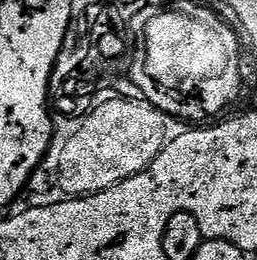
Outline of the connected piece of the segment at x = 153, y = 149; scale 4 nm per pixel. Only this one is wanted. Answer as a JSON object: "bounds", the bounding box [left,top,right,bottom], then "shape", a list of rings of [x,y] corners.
{"bounds":[50,99,172,193],"shape":[[[123,99],[118,104],[110,103],[106,104],[104,108],[98,108],[98,112],[94,112],[94,116],[90,116],[90,120],[81,120],[78,124],[62,124],[62,132],[64,135],[58,136],[58,141],[54,142],[54,152],[50,152],[50,172],[54,172],[54,168],[58,168],[58,180],[62,183],[62,188],[66,188],[66,192],[86,193],[96,190],[105,190],[107,186],[113,186],[120,178],[140,174],[154,159],[156,159],[160,154],[160,150],[164,150],[164,146],[172,136],[166,124],[163,123],[162,116],[154,112],[153,108],[147,108],[147,103],[137,103],[136,101]]]}

